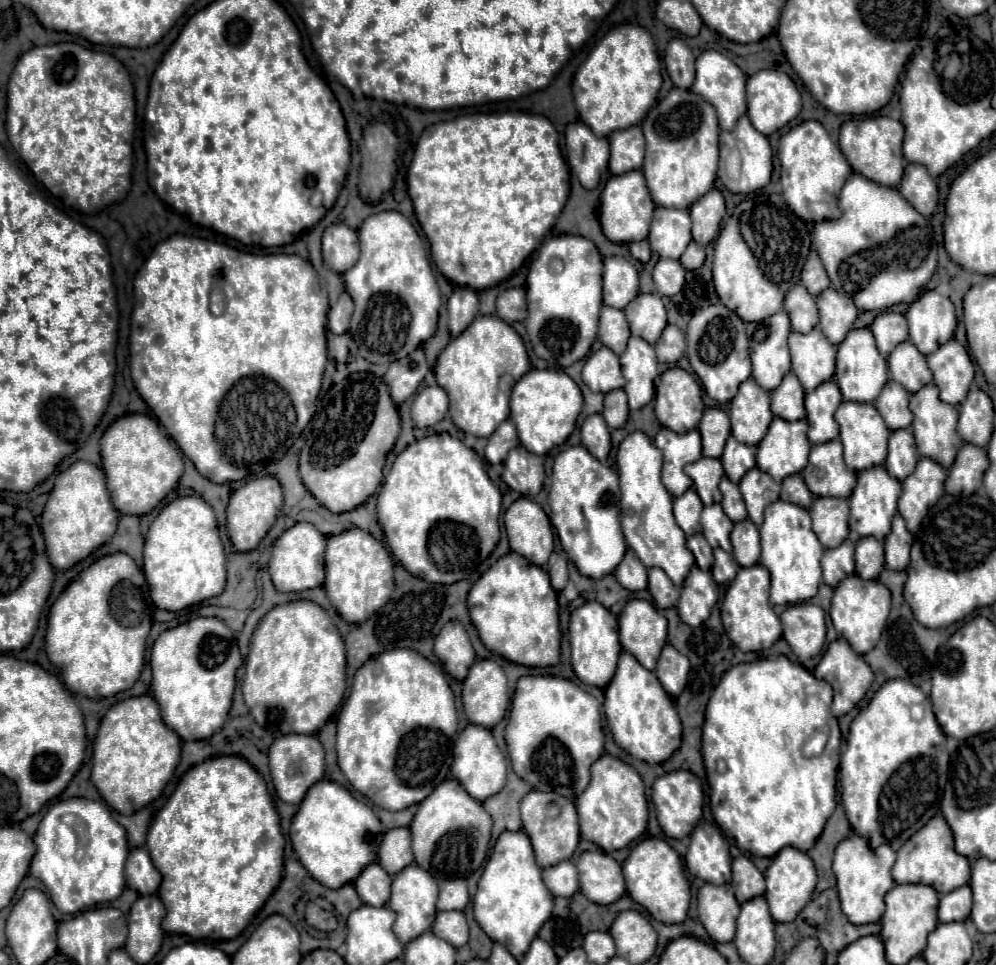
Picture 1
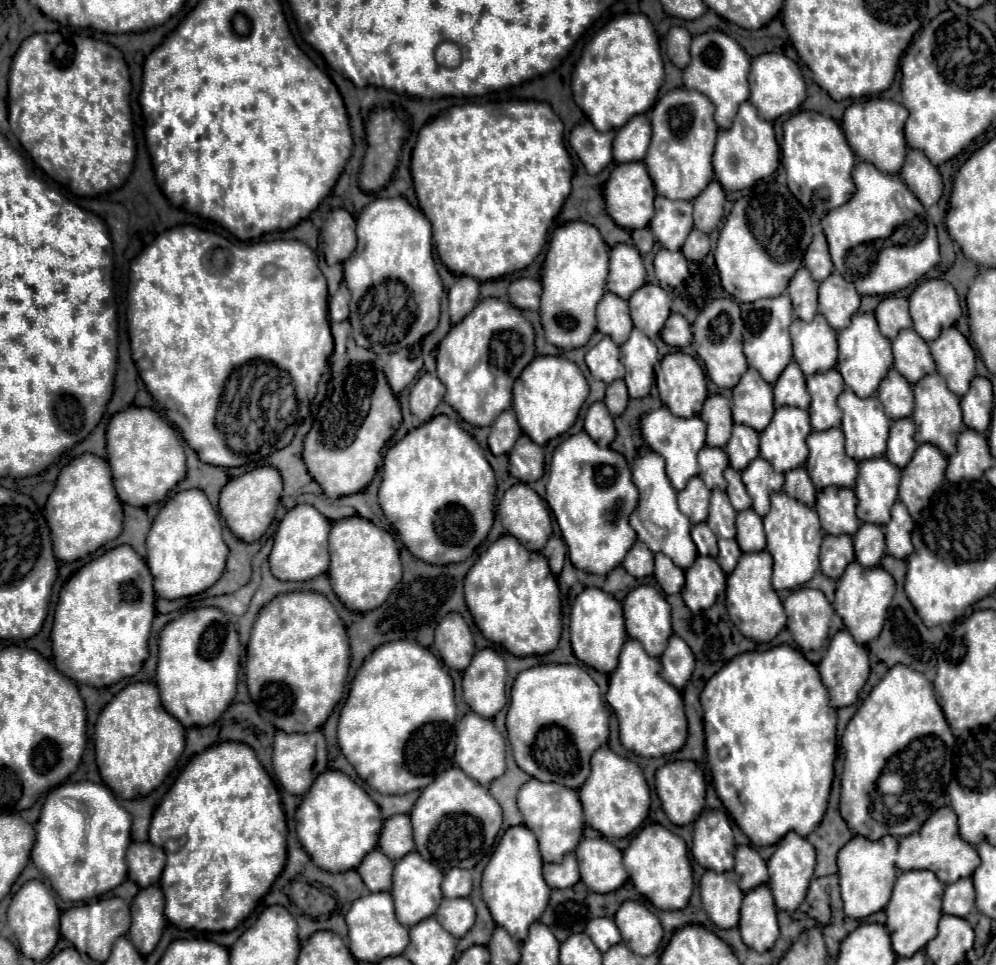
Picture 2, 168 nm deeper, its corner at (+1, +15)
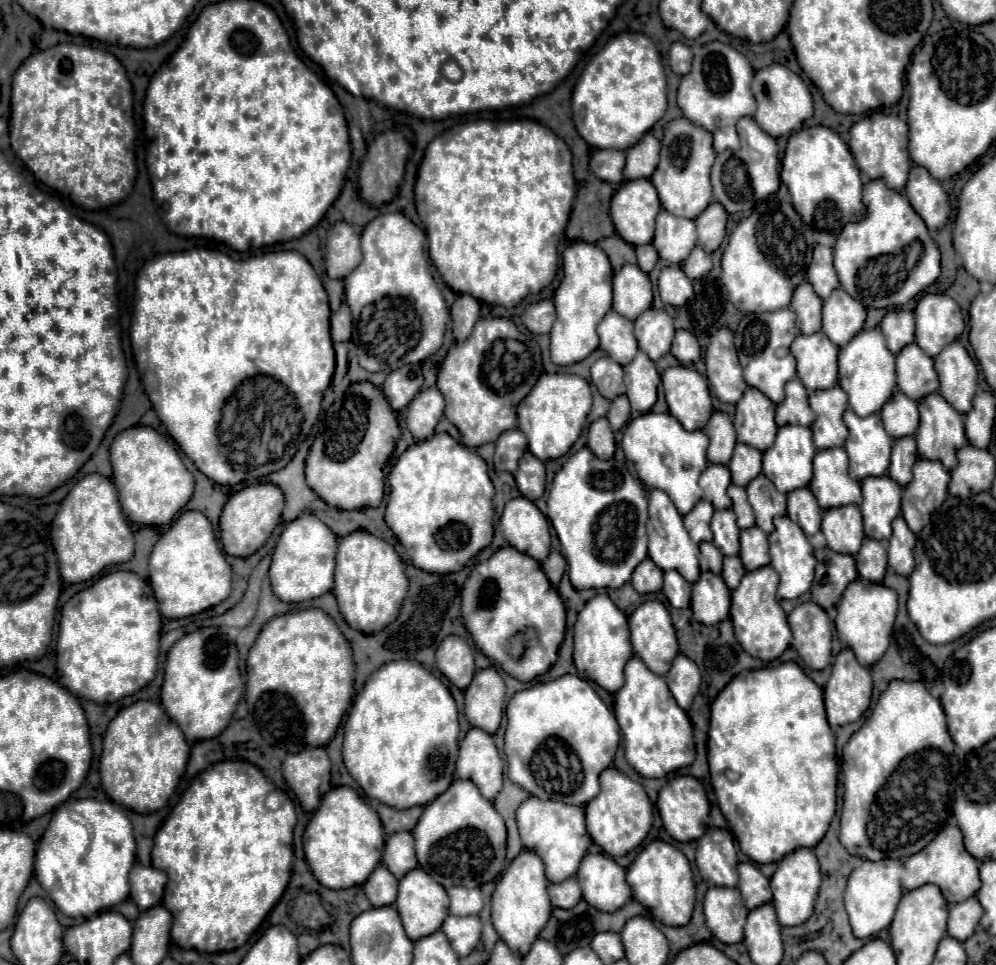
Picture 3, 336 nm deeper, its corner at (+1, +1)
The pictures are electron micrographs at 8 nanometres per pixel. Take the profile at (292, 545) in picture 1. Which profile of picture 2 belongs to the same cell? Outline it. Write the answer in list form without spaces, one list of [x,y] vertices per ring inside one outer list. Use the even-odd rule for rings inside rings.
[[[298,504],[282,518],[270,552],[270,570],[278,580],[304,582],[328,570],[328,532],[330,522],[310,504]]]

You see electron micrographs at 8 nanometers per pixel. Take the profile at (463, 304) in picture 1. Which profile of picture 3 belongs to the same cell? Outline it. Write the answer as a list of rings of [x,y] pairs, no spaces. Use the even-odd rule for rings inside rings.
[[[462,294],[456,298],[450,314],[452,314],[454,338],[458,342],[464,342],[470,336],[476,320],[480,318],[480,302],[468,294]]]

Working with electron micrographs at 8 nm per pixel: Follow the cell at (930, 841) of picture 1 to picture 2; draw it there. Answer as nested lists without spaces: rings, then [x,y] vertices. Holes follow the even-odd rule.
[[[948,806],[938,808],[920,826],[918,832],[914,832],[912,836],[900,838],[900,844],[898,844],[896,866],[902,872],[906,872],[906,870],[930,870],[944,884],[952,884],[952,882],[956,882],[956,880],[960,880],[964,876],[970,876],[976,870],[976,864],[980,864],[980,860],[976,860],[976,850],[974,850],[972,844],[968,844],[968,842],[964,842],[960,838],[956,814]]]

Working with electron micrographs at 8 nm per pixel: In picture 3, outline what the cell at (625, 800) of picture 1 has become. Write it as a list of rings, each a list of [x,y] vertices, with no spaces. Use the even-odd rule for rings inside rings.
[[[610,766],[604,770],[604,774],[600,774],[600,794],[586,804],[586,826],[592,840],[602,846],[608,856],[626,856],[648,836],[652,826],[652,802],[642,784],[630,780],[626,774]]]

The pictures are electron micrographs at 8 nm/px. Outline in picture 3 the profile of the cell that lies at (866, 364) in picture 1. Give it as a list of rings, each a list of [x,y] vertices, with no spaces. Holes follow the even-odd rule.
[[[880,328],[874,330],[862,330],[848,342],[846,346],[840,348],[838,356],[838,366],[840,366],[840,388],[848,394],[850,398],[850,408],[864,416],[864,414],[878,414],[888,402],[888,398],[894,392],[896,386],[896,372],[894,372],[894,354],[886,348],[886,338],[880,332]]]

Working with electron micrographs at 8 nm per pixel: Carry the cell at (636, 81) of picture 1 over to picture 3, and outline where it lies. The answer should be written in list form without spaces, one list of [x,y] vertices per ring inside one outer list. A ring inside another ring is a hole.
[[[640,32],[612,38],[584,68],[572,92],[578,134],[594,150],[628,150],[666,114],[666,74],[654,42]]]

